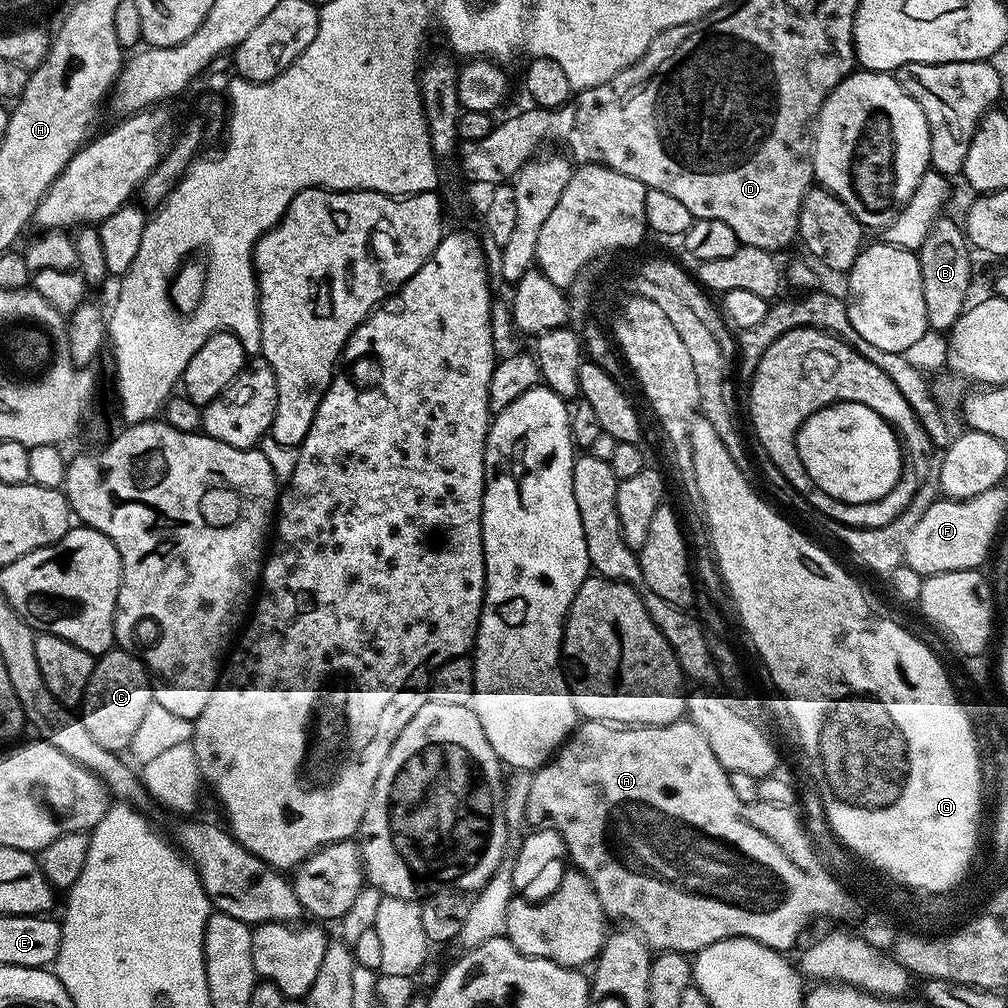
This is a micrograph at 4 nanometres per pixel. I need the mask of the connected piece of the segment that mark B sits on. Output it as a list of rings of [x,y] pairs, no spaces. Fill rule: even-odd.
[[[941,218],[934,222],[930,234],[926,234],[926,242],[922,242],[918,255],[922,266],[922,295],[926,298],[929,329],[933,333],[947,333],[958,322],[958,318],[969,303],[973,249],[968,243],[963,227],[957,221],[955,224],[952,220]]]

